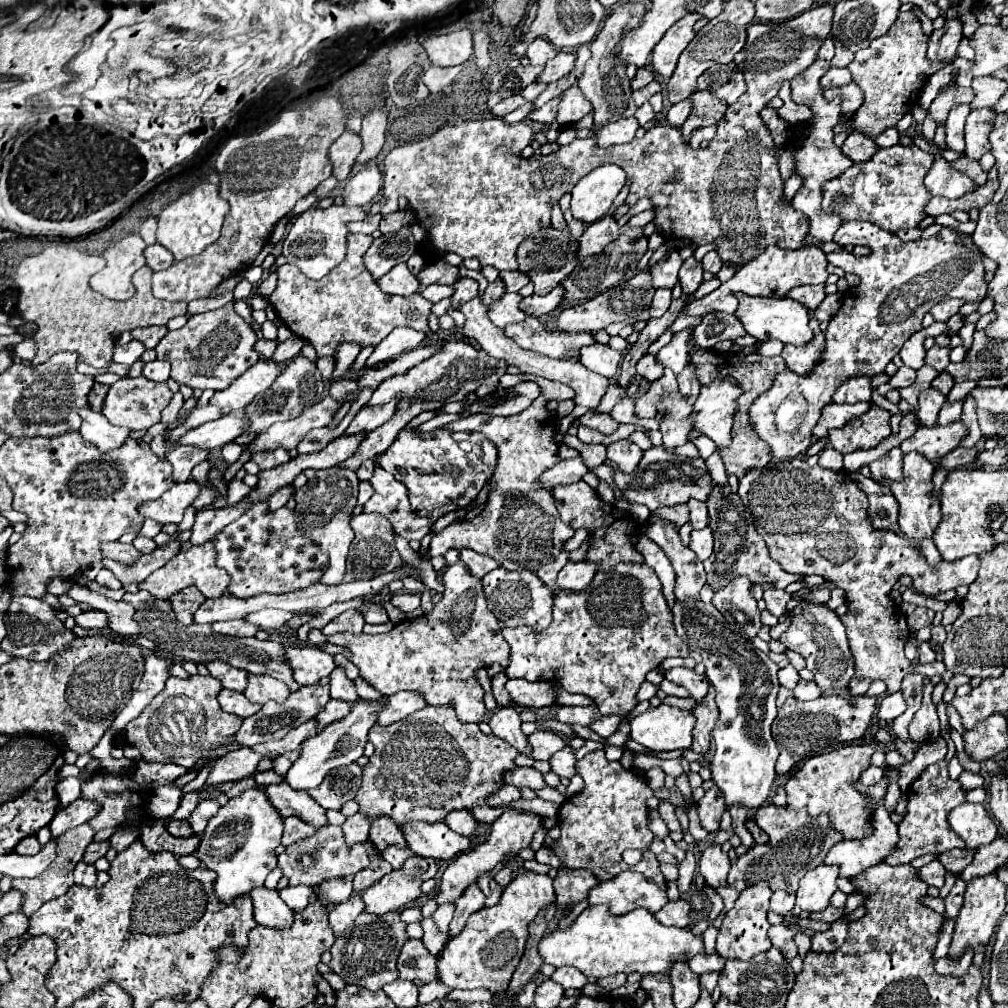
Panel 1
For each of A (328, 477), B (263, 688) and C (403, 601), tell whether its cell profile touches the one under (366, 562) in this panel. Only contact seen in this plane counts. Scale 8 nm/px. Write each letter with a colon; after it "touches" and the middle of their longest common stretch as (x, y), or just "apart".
A: touches (348, 548)
B: apart
C: apart

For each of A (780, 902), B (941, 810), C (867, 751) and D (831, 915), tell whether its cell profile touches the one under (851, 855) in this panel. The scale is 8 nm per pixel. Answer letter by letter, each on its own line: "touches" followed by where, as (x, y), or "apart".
A: apart
B: touches (894, 846)
C: touches (866, 836)
D: apart

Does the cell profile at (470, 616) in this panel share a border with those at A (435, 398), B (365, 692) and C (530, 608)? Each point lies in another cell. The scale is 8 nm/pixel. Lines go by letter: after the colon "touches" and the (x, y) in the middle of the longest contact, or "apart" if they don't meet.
A: apart
B: touches (372, 686)
C: touches (487, 605)

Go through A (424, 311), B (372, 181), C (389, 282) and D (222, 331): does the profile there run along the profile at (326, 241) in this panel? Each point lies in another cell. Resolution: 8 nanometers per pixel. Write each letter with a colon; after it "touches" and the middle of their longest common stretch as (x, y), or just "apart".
A: touches (324, 274)
B: touches (353, 205)
C: apart
D: apart

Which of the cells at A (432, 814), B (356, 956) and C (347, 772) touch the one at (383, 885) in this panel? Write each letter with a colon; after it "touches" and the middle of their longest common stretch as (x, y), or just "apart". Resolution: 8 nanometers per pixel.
A: apart
B: touches (382, 914)
C: apart

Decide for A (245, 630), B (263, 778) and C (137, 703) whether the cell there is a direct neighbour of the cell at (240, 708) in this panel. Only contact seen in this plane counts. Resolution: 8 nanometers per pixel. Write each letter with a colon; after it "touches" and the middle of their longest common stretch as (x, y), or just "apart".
A: apart
B: apart
C: apart

